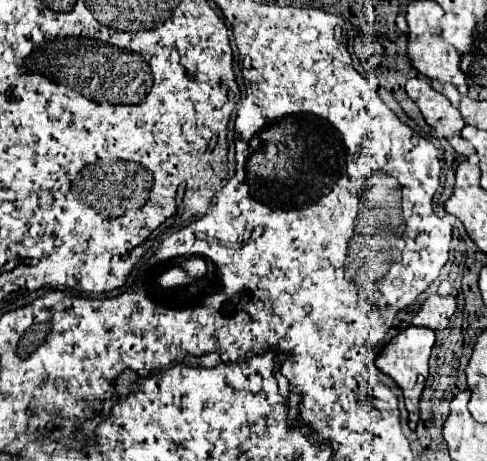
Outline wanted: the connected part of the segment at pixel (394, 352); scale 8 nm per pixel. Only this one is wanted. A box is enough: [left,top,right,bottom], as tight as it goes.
[374,326,436,430]

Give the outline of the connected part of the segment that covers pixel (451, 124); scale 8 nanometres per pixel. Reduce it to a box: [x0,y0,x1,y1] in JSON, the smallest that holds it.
[406,78,466,138]

